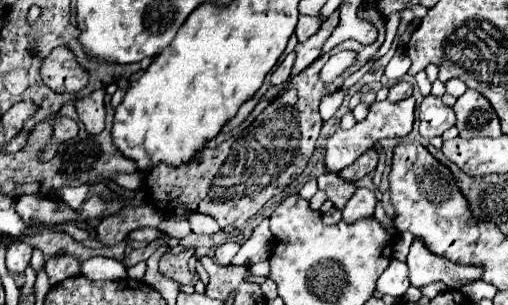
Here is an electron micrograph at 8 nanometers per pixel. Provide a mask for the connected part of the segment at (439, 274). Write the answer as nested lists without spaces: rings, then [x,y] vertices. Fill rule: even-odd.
[[[414,240],[408,252],[408,278],[412,286],[424,286],[430,282],[444,282],[450,288],[460,288],[466,282],[480,280],[482,268],[478,266],[460,266],[446,258],[440,258],[426,250],[422,240]]]

